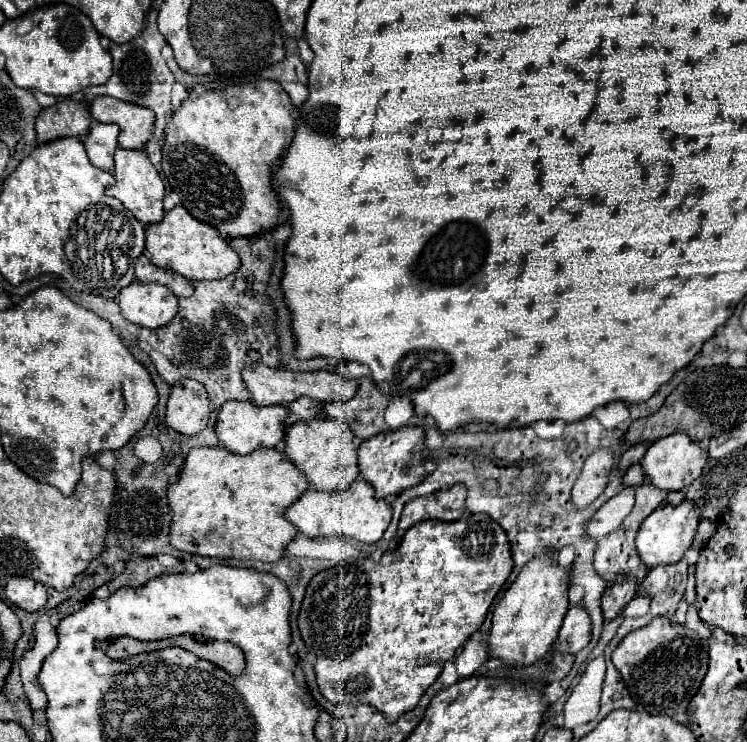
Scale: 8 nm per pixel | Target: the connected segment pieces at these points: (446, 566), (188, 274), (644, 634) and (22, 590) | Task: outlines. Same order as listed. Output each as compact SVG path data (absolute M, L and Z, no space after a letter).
M466 512L460 520L456 522L438 522L438 520L426 520L420 522L416 526L412 526L402 542L398 544L396 550L382 554L380 562L374 562L372 558L360 558L356 562L348 562L348 564L338 564L334 568L322 570L318 572L308 588L306 588L306 596L300 608L300 616L298 616L298 628L302 634L302 640L308 648L308 652L312 656L318 656L314 662L314 672L316 672L316 682L318 682L318 690L320 694L330 700L332 704L352 704L352 706L360 706L360 704L368 704L372 708L376 708L382 716L386 716L388 722L398 720L400 714L412 710L420 696L424 694L424 690L440 676L442 666L446 660L452 660L456 650L482 626L488 608L494 600L494 596L498 594L498 590L504 586L508 574L512 572L512 554L510 554L510 542L506 538L506 532L502 530L502 526L498 522L494 522L488 514L470 514Z
M182 206L168 210L162 222L146 226L146 250L150 254L150 260L156 266L164 270L172 270L194 282L224 278L232 270L236 270L240 264L240 258L226 244L226 240L218 234L218 230L204 222L198 222Z
M654 618L644 628L630 632L618 644L618 648L612 652L612 662L622 674L632 700L642 710L688 724L688 700L696 694L696 688L708 668L708 648L696 632L670 618Z
M8 576L4 594L14 606L18 606L26 612L40 610L48 598L46 586L32 578L26 578L26 576Z

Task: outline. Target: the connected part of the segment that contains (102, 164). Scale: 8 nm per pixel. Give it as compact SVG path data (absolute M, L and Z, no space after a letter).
M96 122L90 126L86 138L84 138L84 148L90 158L90 162L102 170L112 170L114 164L114 150L118 148L118 126L116 124L104 124Z

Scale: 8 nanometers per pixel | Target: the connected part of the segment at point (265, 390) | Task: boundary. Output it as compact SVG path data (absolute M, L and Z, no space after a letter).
M252 364L242 370L242 380L246 390L250 392L250 402L254 406L272 406L272 404L288 404L300 396L308 396L318 402L334 402L334 400L350 400L356 394L358 382L342 378L338 374L318 370L318 372L290 372L284 368L270 368L264 364Z

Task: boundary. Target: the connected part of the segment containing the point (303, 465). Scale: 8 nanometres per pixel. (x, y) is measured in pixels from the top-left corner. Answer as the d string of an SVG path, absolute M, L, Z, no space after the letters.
M314 418L308 422L296 422L286 428L284 436L284 454L286 458L300 468L308 478L308 484L316 490L346 490L358 476L356 464L358 440L354 438L348 424L334 418Z

